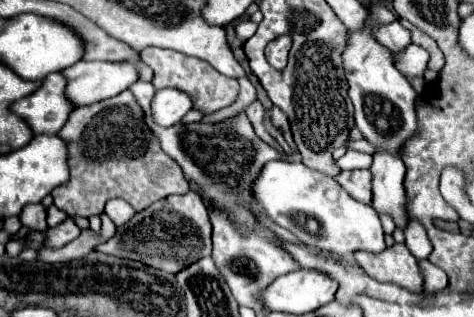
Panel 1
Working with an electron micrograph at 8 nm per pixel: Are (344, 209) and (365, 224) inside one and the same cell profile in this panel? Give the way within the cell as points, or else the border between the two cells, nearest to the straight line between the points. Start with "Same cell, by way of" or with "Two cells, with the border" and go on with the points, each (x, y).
Same cell, by way of (355, 220)

